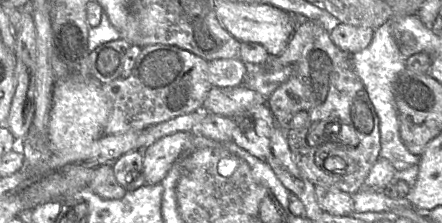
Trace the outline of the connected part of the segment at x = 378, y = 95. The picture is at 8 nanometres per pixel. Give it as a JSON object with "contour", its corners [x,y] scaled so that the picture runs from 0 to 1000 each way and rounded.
{"contour":[[[871,103],[848,135],[833,211],[796,247],[799,300],[819,359],[857,529],[862,673],[860,704],[876,713],[896,762],[946,740],[952,700],[923,677],[905,614],[905,552],[894,444],[894,381],[916,314],[916,260],[907,242],[889,161],[887,108]]]}

